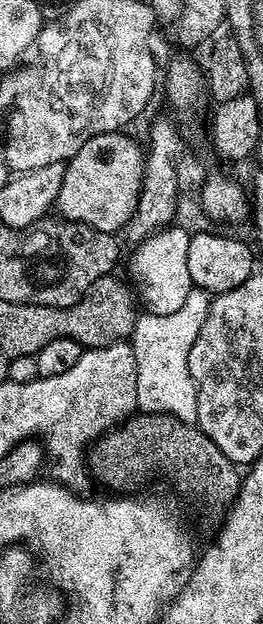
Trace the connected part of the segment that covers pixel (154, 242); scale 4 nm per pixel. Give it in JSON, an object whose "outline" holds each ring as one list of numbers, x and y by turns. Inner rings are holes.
{"outline":[[164,227,137,243,134,248,136,253,132,256,131,283,135,295,139,303,144,303,148,307,145,309,154,316,174,314,174,310,186,302,186,294,190,294,194,287,190,278,190,265,186,262,190,255,190,232,189,229,174,227]]}

